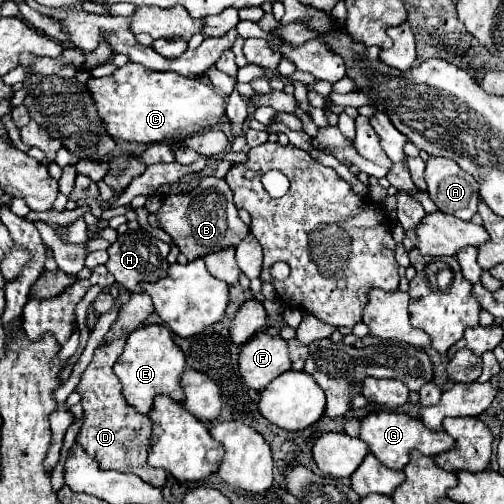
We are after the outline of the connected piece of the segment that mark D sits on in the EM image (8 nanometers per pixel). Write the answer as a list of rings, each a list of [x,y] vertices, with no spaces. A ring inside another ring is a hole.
[[[125,332],[117,340],[99,344],[91,364],[81,374],[81,380],[75,388],[75,392],[81,394],[81,406],[83,406],[83,424],[77,434],[77,444],[91,458],[99,462],[101,470],[133,472],[147,484],[161,488],[165,486],[165,478],[167,478],[165,470],[147,466],[147,454],[151,446],[151,420],[149,416],[137,412],[133,406],[125,402],[125,398],[121,396],[121,386],[119,382],[115,382],[115,374],[113,374],[113,366],[121,356],[127,336],[129,332]]]

